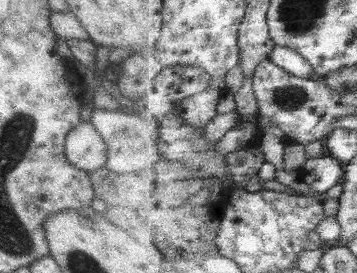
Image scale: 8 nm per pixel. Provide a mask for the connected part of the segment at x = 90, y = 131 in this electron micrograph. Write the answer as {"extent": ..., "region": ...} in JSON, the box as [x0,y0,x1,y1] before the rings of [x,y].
{"extent":[63,121,107,173],"region":[[[89,121],[80,122],[72,127],[66,134],[63,151],[66,160],[72,166],[86,173],[104,166],[107,155],[106,145]]]}

